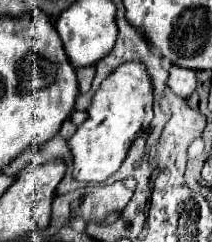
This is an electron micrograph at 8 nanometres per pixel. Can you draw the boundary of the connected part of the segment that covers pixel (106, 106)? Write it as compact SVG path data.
M131 61L119 65L93 95L87 115L87 121L69 139L69 149L75 159L73 175L83 183L103 183L121 167L133 141L153 121L153 83L145 63Z

